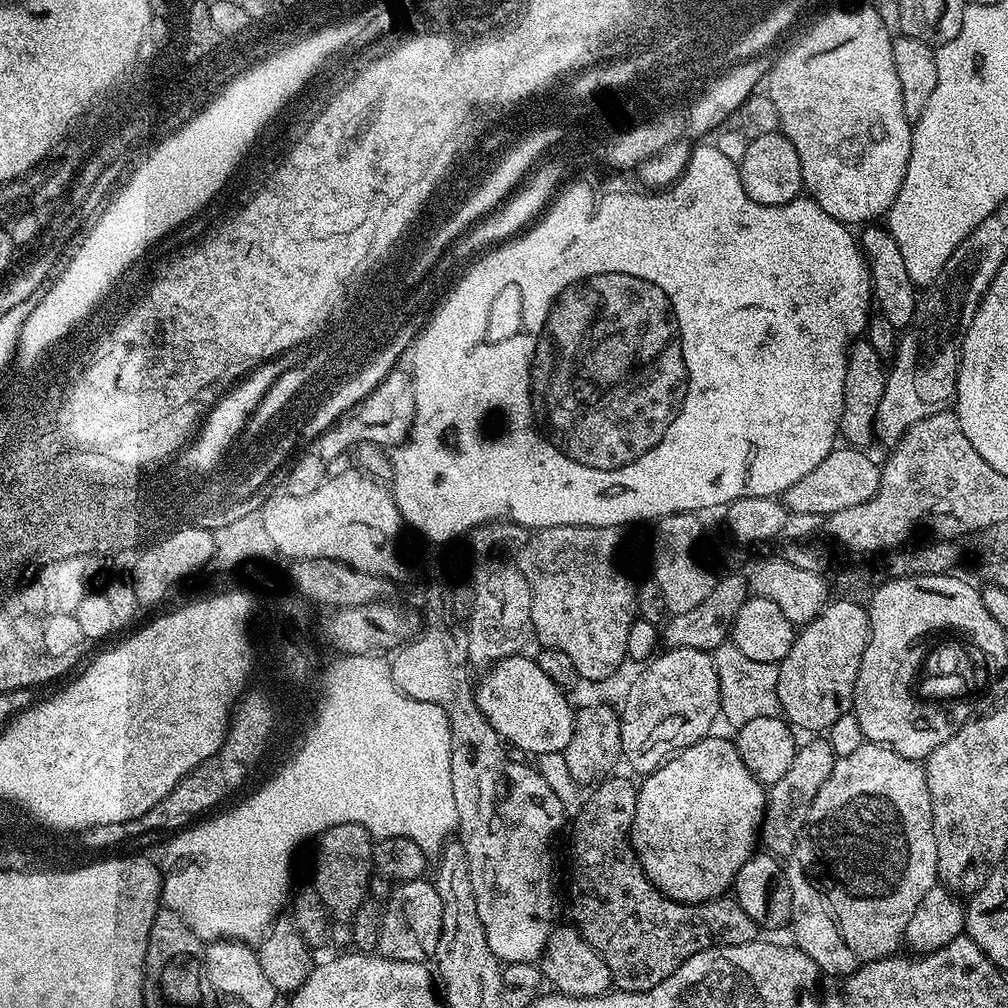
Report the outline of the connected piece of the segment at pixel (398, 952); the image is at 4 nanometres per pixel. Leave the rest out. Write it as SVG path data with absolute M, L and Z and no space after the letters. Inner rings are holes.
M431 879L406 880L395 885L392 897L383 905L381 937L378 952L391 960L409 960L423 964L431 961L440 947L442 898Z

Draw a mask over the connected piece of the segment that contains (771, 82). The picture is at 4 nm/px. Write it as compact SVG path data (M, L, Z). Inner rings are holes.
M872 8L824 12L793 38L792 45L773 64L767 65L762 79L762 92L770 106L774 106L779 131L798 150L803 191L830 218L849 226L879 221L876 220L879 216L881 219L892 209L910 162L912 124L902 110L902 90L894 70L893 39L883 18Z

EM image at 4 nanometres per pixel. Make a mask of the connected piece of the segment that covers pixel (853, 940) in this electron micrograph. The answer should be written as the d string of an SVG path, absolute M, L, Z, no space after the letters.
M866 742L854 754L846 754L839 757L830 770L830 778L818 790L818 798L808 811L808 823L804 830L804 835L800 838L800 843L792 851L791 856L786 860L786 875L788 885L792 891L792 919L790 929L796 935L795 947L802 949L808 957L815 962L817 969L828 976L840 976L847 978L853 972L857 972L862 966L866 966L875 960L882 960L886 956L891 956L897 951L896 947L901 947L906 926L910 926L910 918L914 915L914 910L918 910L918 902L926 898L926 890L937 887L938 877L936 875L936 863L938 862L938 846L934 838L934 826L932 825L932 807L930 806L929 790L926 786L926 774L921 761L902 758L894 750L885 748L882 744Z

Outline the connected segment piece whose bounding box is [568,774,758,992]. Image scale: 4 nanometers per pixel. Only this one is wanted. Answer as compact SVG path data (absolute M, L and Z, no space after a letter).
M617 774L609 775L591 789L592 797L581 806L580 813L577 814L576 821L572 824L572 881L568 884L568 896L572 899L573 918L571 917L571 919L574 921L575 927L579 928L586 940L594 946L594 950L598 950L602 954L606 966L610 966L612 983L619 991L648 992L654 986L666 982L666 978L670 978L670 974L674 974L674 970L678 970L678 966L682 966L682 962L686 962L686 958L690 958L696 952L726 944L749 944L751 940L757 939L758 929L754 918L750 918L750 914L746 914L746 910L742 910L742 906L738 906L738 902L734 898L717 898L707 900L701 904L683 904L682 902L672 900L668 896L665 896L664 893L659 892L658 889L654 887L648 875L642 870L640 860L636 857L636 849L632 846L631 831L632 819L636 813L637 785L635 783L631 784L624 776L616 775Z

